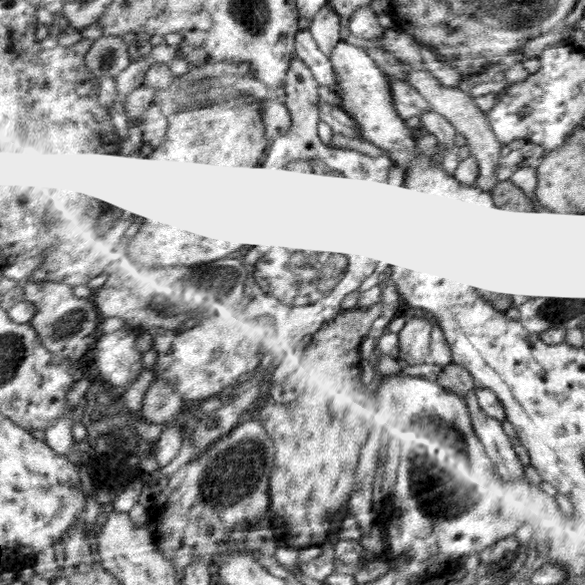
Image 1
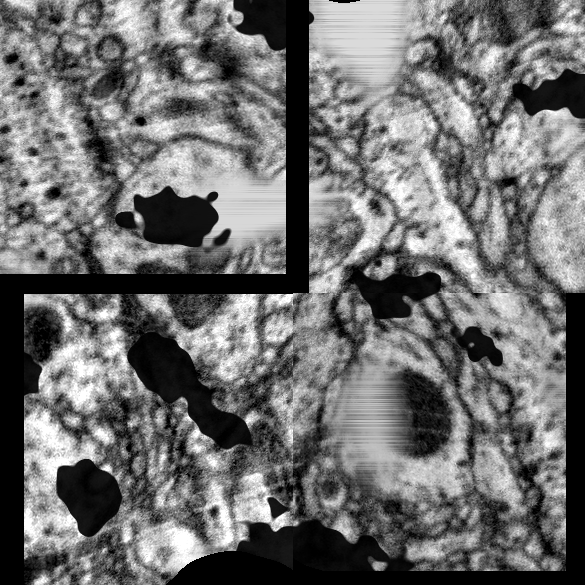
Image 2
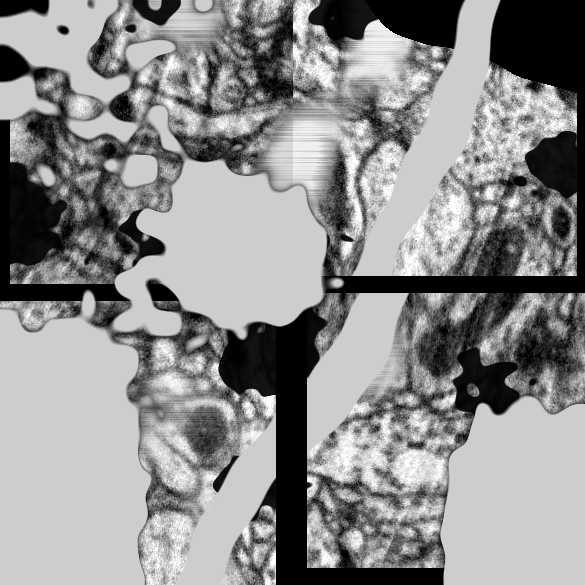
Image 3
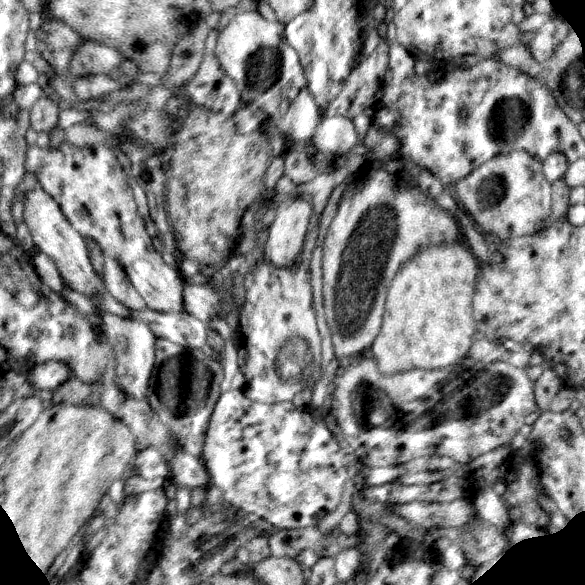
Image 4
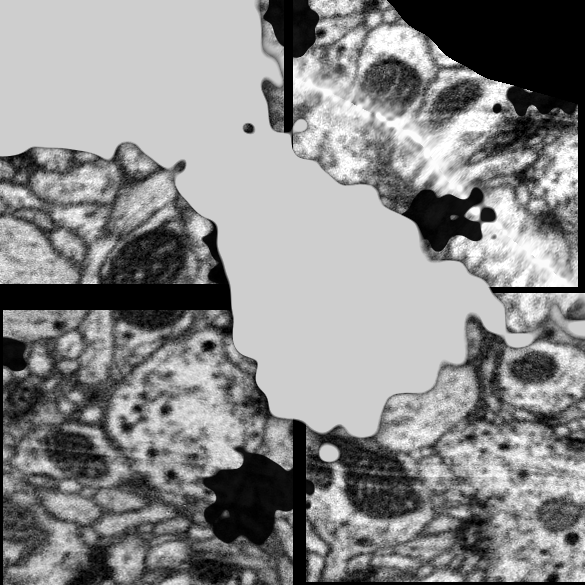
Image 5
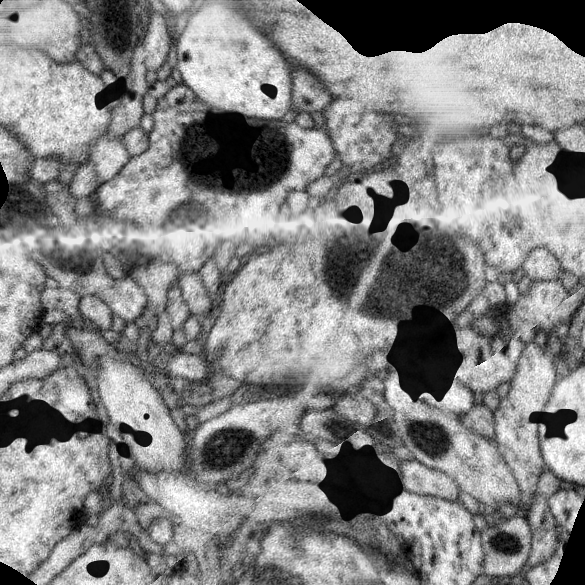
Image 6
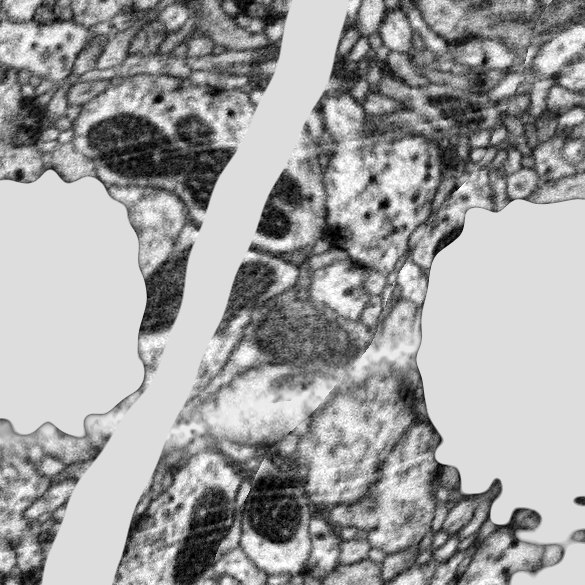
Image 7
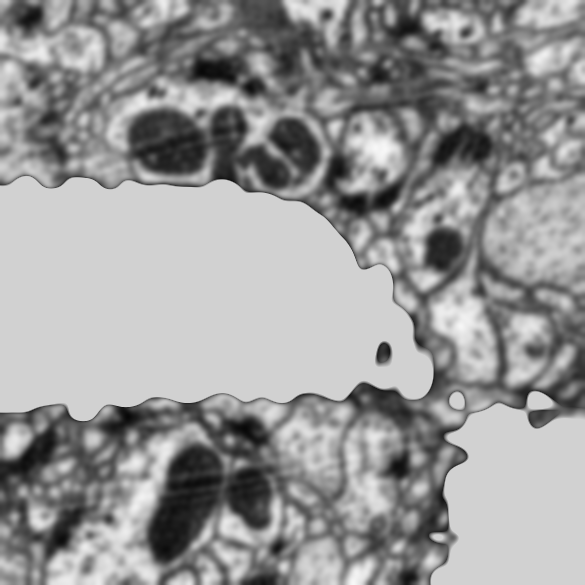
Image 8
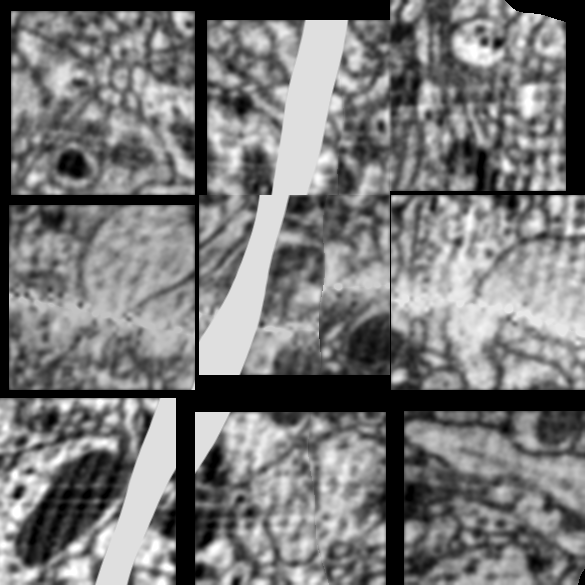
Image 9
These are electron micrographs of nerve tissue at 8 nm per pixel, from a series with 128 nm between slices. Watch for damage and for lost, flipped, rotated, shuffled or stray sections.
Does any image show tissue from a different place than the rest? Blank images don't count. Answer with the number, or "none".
6

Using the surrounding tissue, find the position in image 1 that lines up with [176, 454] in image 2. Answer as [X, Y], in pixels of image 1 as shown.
[153, 476]

